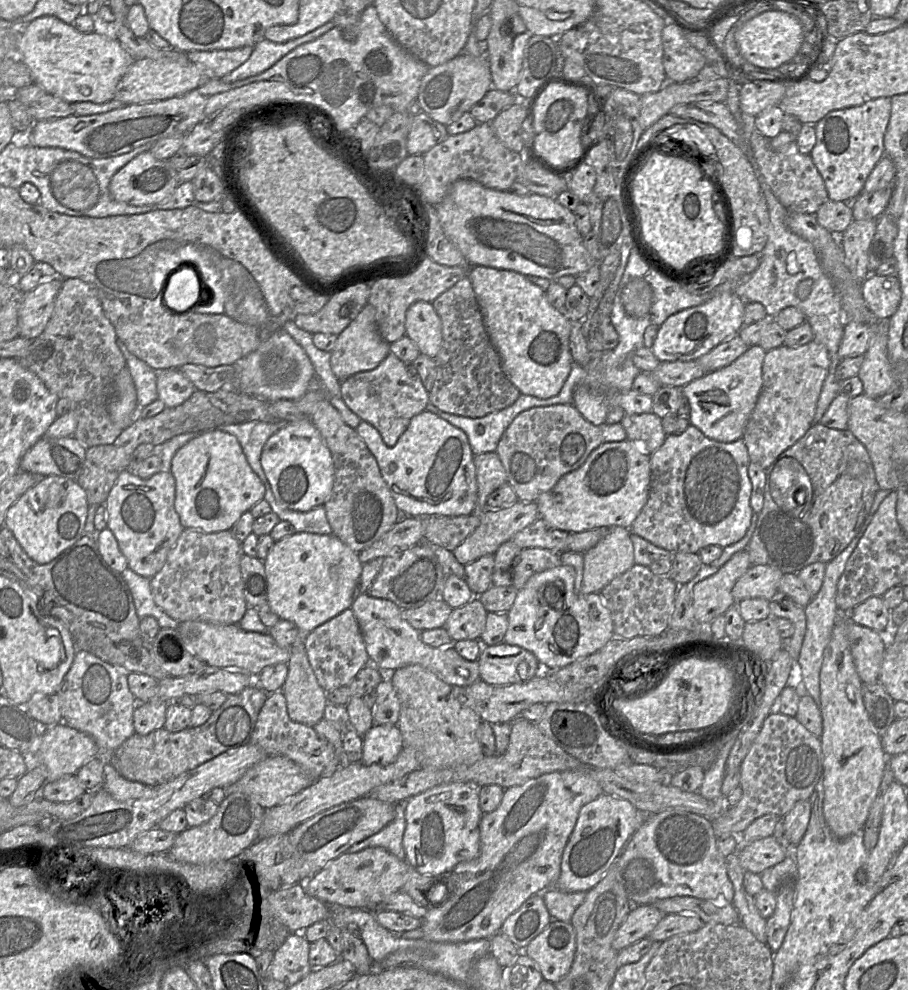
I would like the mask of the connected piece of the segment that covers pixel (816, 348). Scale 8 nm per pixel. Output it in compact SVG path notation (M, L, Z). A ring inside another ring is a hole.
M815 340L795 348L782 345L766 352L762 389L742 437L751 462L766 470L811 428L829 366L826 347Z

